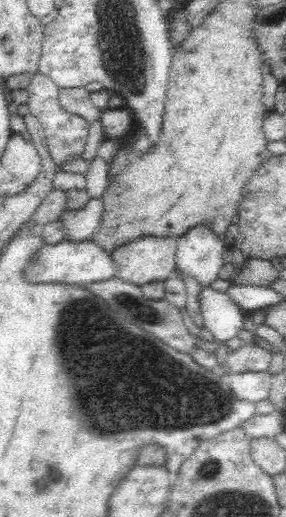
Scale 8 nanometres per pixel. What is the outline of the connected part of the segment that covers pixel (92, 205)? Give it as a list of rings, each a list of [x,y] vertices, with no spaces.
[[[91,198],[80,210],[64,211],[59,223],[72,241],[92,241],[92,237],[100,228],[104,205],[101,198]]]

